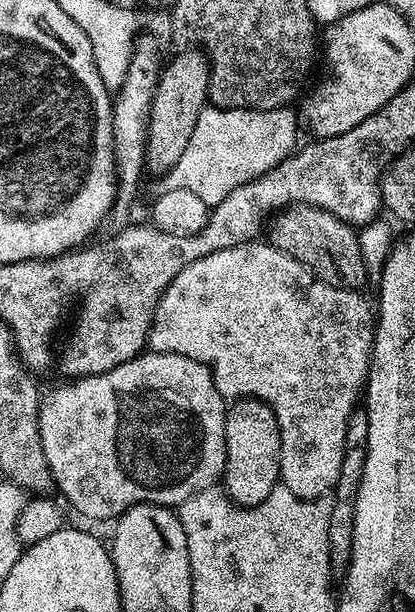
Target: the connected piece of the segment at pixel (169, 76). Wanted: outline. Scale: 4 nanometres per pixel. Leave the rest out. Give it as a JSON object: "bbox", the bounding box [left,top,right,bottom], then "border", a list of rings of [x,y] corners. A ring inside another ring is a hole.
{"bbox":[144,49,210,178],"border":[[[188,49],[160,70],[160,82],[148,116],[148,142],[144,145],[144,163],[147,172],[162,178],[172,172],[182,158],[182,151],[194,134],[195,125],[209,104],[208,70],[210,66],[203,52]]]}

